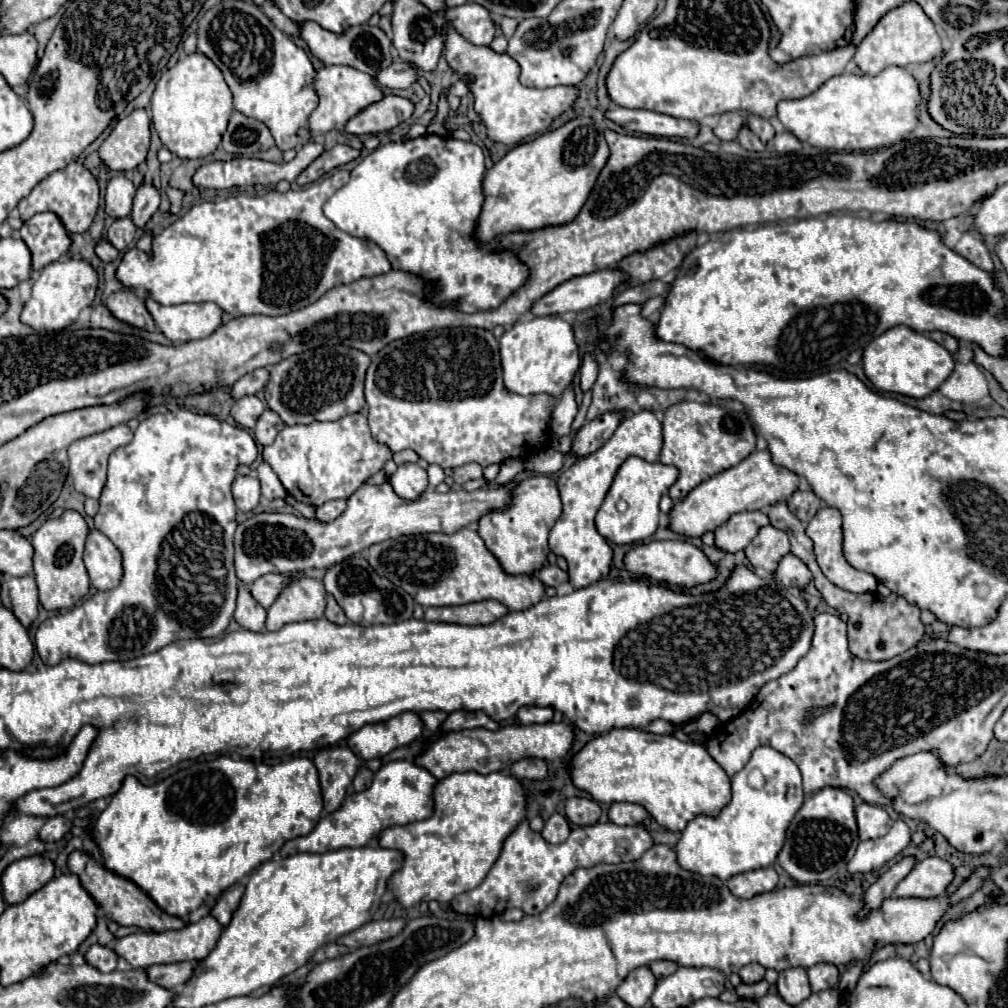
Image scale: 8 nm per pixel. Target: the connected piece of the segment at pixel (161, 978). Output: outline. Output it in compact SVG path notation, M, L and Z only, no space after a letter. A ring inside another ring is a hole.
M197 960L177 964L157 964L149 966L147 974L155 984L161 984L169 990L181 990L189 982L189 976L193 976L193 968L197 968L197 964L199 964Z

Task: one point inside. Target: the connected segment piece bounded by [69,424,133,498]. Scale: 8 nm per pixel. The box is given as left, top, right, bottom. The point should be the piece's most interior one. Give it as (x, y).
(88, 457)

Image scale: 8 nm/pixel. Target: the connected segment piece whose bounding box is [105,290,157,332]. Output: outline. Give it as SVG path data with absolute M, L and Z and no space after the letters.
M133 290L113 292L107 298L105 306L113 314L113 318L117 318L117 320L121 320L125 324L131 324L135 328L143 328L147 332L155 332L157 330L151 314L145 308L145 302Z

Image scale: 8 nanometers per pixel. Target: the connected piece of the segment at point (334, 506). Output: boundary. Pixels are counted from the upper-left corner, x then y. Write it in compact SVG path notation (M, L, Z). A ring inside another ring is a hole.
M331 500L317 508L317 518L321 522L331 522L337 516L341 516L341 512L345 512L345 508L347 508L347 500Z

